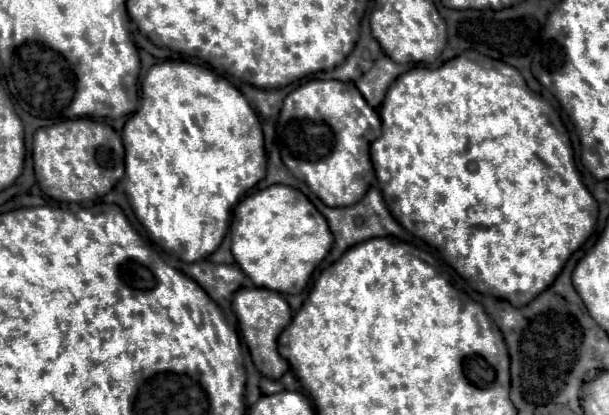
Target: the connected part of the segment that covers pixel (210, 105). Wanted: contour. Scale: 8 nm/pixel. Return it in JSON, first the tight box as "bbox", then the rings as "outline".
{"bbox":[122,62,267,262],"outline":[[[162,62],[156,64],[148,70],[144,82],[142,82],[142,96],[140,96],[140,108],[128,116],[126,124],[124,124],[124,132],[122,132],[122,140],[124,140],[125,148],[125,174],[124,175],[124,188],[126,188],[126,196],[130,206],[136,212],[136,218],[140,220],[140,224],[150,232],[152,240],[162,246],[168,252],[174,252],[182,262],[196,262],[202,260],[206,256],[210,256],[220,242],[226,236],[228,224],[230,224],[230,216],[234,206],[240,202],[240,198],[254,188],[266,174],[267,153],[264,150],[264,136],[262,136],[262,128],[260,128],[260,120],[256,116],[256,112],[252,110],[252,106],[248,104],[248,100],[242,96],[242,92],[232,86],[226,78],[218,76],[216,72],[190,64],[190,62]]]}

